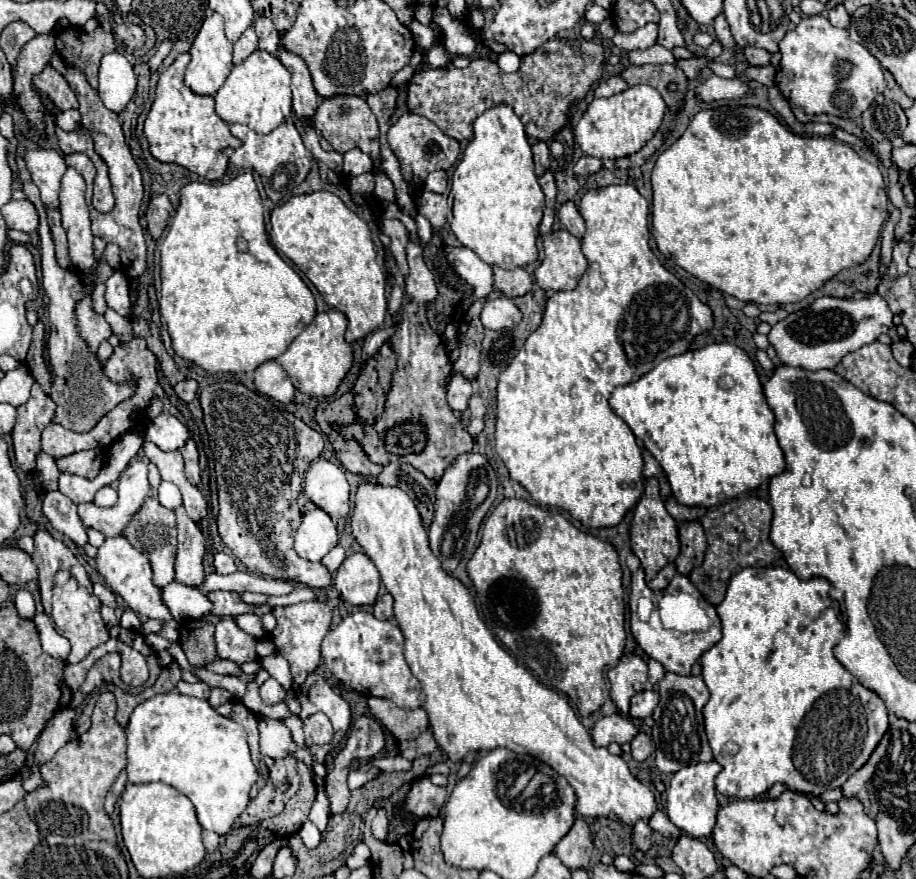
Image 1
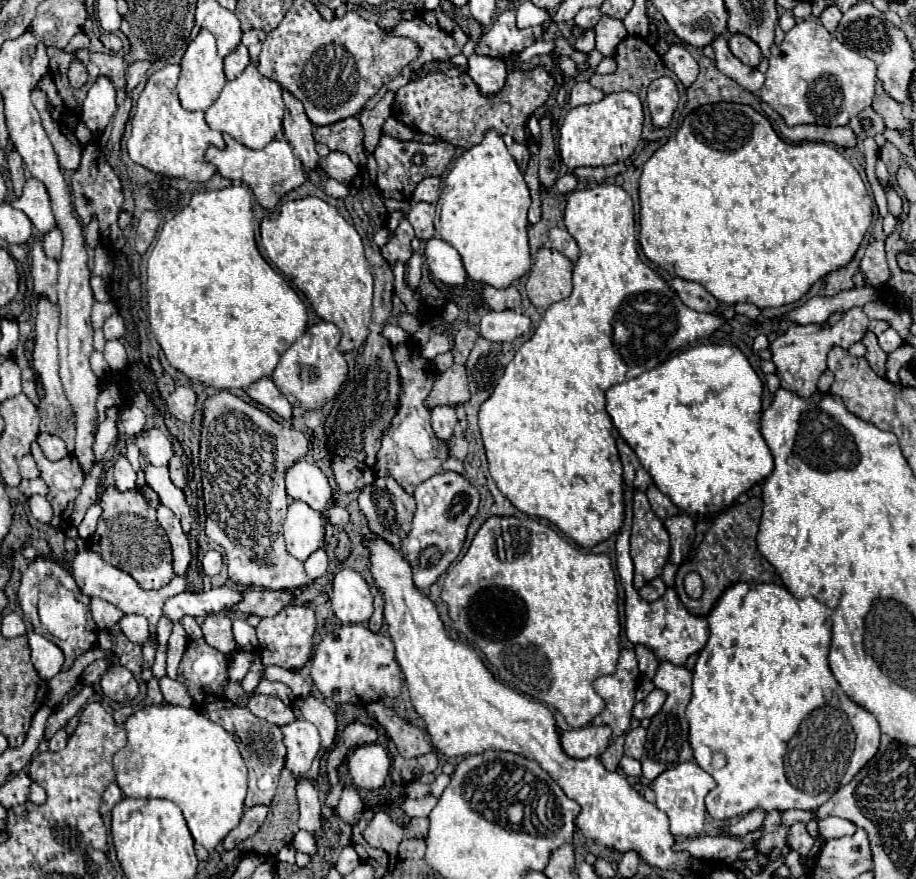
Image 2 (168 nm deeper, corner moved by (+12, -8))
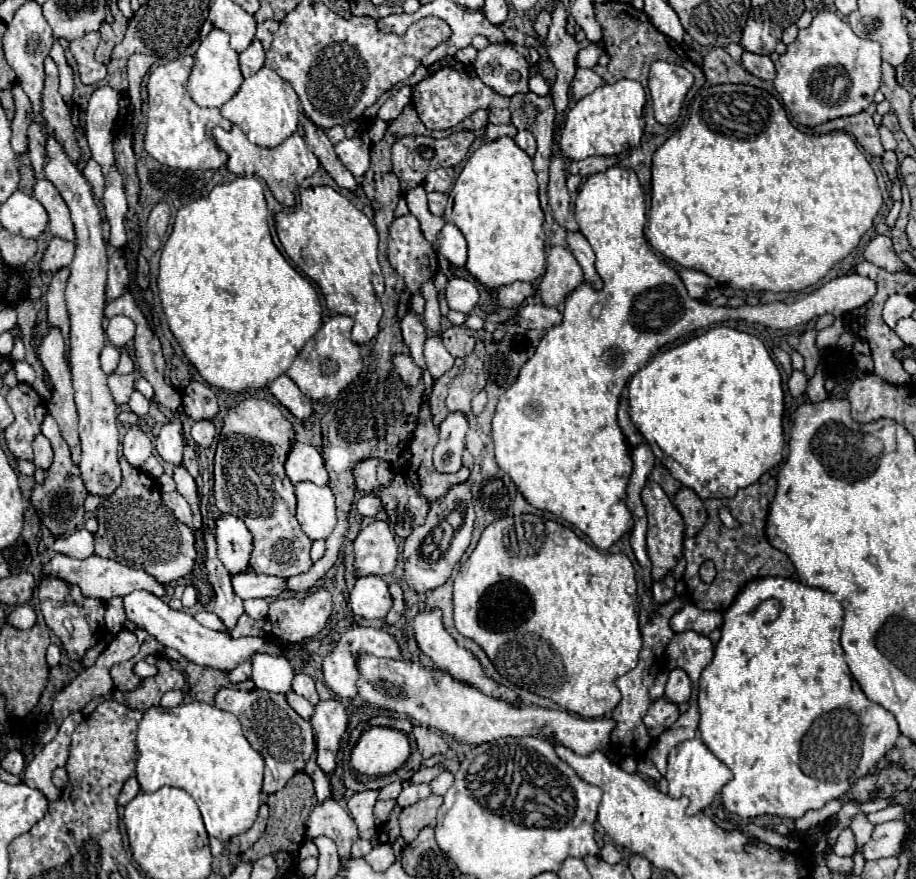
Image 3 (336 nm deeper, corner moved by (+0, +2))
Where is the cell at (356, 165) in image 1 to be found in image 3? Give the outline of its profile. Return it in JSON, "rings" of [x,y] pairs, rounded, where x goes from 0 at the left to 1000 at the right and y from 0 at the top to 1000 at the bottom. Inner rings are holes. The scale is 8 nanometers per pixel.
{"rings":[[[376,157],[365,166],[367,177],[371,184],[386,198],[386,200],[397,200],[397,196],[404,189],[404,166],[393,157]]]}

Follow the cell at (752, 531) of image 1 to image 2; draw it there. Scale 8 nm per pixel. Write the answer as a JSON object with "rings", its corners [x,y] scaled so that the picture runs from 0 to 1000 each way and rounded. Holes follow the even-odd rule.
{"rings":[[[821,567],[810,576],[801,576],[795,582],[786,585],[775,603],[771,605],[769,614],[764,617],[760,633],[745,642],[738,651],[738,673],[742,678],[742,683],[747,685],[747,689],[751,692],[751,696],[755,696],[758,701],[773,701],[773,696],[777,694],[779,685],[786,680],[786,676],[803,664],[803,662],[843,662],[845,658],[845,646],[843,642],[828,628],[825,621],[825,608],[828,608],[828,596],[830,596],[830,587],[832,587],[832,569],[830,567]],[[751,651],[762,651],[769,660],[769,676],[762,683],[755,683],[745,667],[745,660]]]}

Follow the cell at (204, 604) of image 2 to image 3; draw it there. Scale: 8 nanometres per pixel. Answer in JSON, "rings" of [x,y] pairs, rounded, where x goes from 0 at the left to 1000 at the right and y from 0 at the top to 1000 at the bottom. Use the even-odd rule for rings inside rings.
{"rings":[[[277,651],[260,653],[253,658],[253,667],[262,680],[303,680],[314,673],[312,658],[282,655]]]}

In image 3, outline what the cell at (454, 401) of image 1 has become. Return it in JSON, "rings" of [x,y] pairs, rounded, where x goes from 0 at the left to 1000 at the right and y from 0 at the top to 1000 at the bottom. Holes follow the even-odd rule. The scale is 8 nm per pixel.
{"rings":[[[489,471],[480,482],[480,501],[474,510],[474,532],[480,539],[496,539],[504,532],[511,478],[504,471]]]}

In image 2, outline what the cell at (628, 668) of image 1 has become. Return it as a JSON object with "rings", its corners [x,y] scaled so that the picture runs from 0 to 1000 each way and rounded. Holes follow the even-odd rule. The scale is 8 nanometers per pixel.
{"rings":[[[679,739],[675,749],[672,765],[666,769],[655,769],[648,776],[651,787],[659,794],[662,808],[655,812],[657,821],[668,828],[668,842],[683,830],[688,830],[688,808],[692,803],[692,792],[694,792],[694,780],[699,774],[697,755],[692,739]]]}

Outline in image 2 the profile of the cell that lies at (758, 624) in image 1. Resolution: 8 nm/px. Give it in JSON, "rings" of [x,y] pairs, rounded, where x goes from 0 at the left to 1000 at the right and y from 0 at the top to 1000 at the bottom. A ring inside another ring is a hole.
{"rings":[[[808,662],[797,667],[777,696],[773,699],[773,710],[775,710],[775,728],[769,735],[769,739],[762,744],[760,758],[758,758],[758,778],[755,778],[755,796],[749,805],[749,815],[753,821],[753,849],[758,853],[758,862],[766,876],[771,876],[779,887],[782,896],[773,901],[771,906],[771,922],[777,931],[782,933],[797,933],[797,931],[808,931],[814,924],[823,919],[834,919],[834,922],[886,922],[891,917],[897,917],[915,896],[926,892],[937,876],[959,856],[961,846],[961,826],[956,817],[941,805],[939,801],[930,799],[913,776],[910,767],[904,760],[904,737],[906,737],[906,724],[908,724],[908,696],[902,687],[893,685],[891,680],[876,680],[869,683],[856,667],[847,664],[828,664],[828,662]]]}

